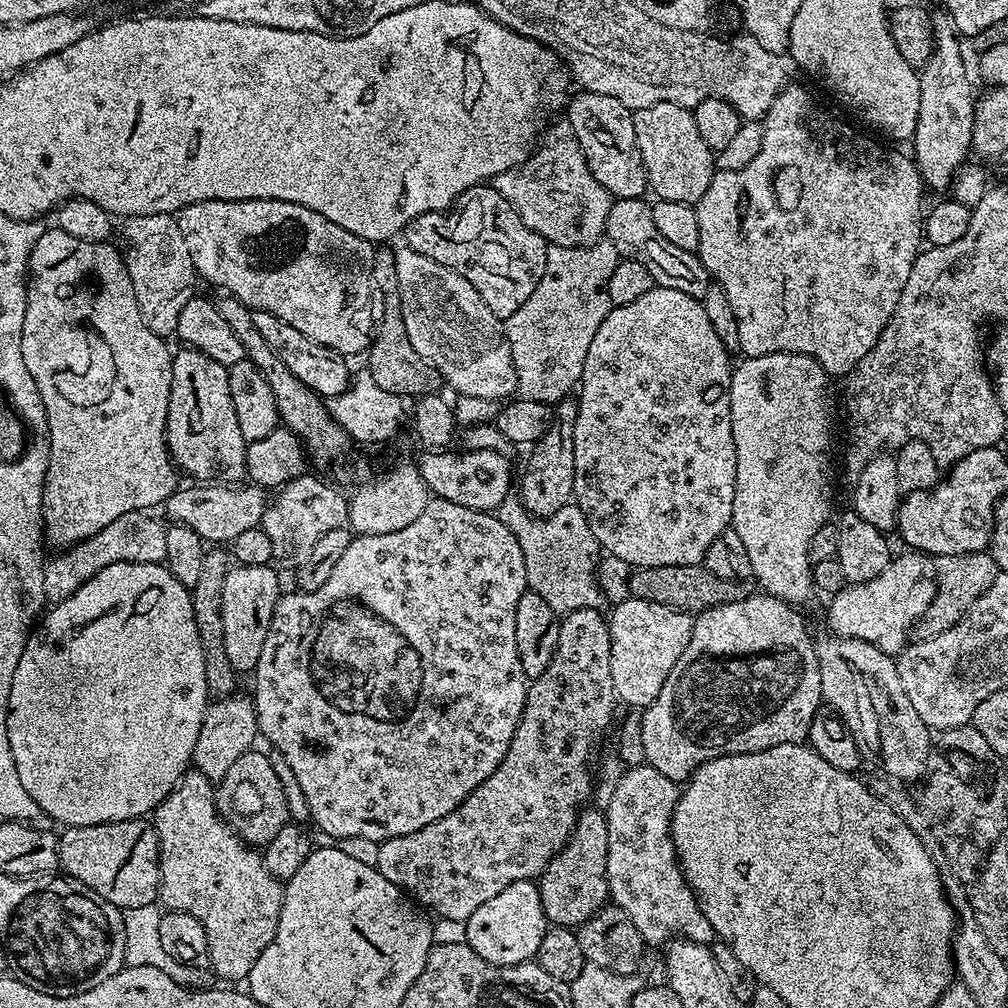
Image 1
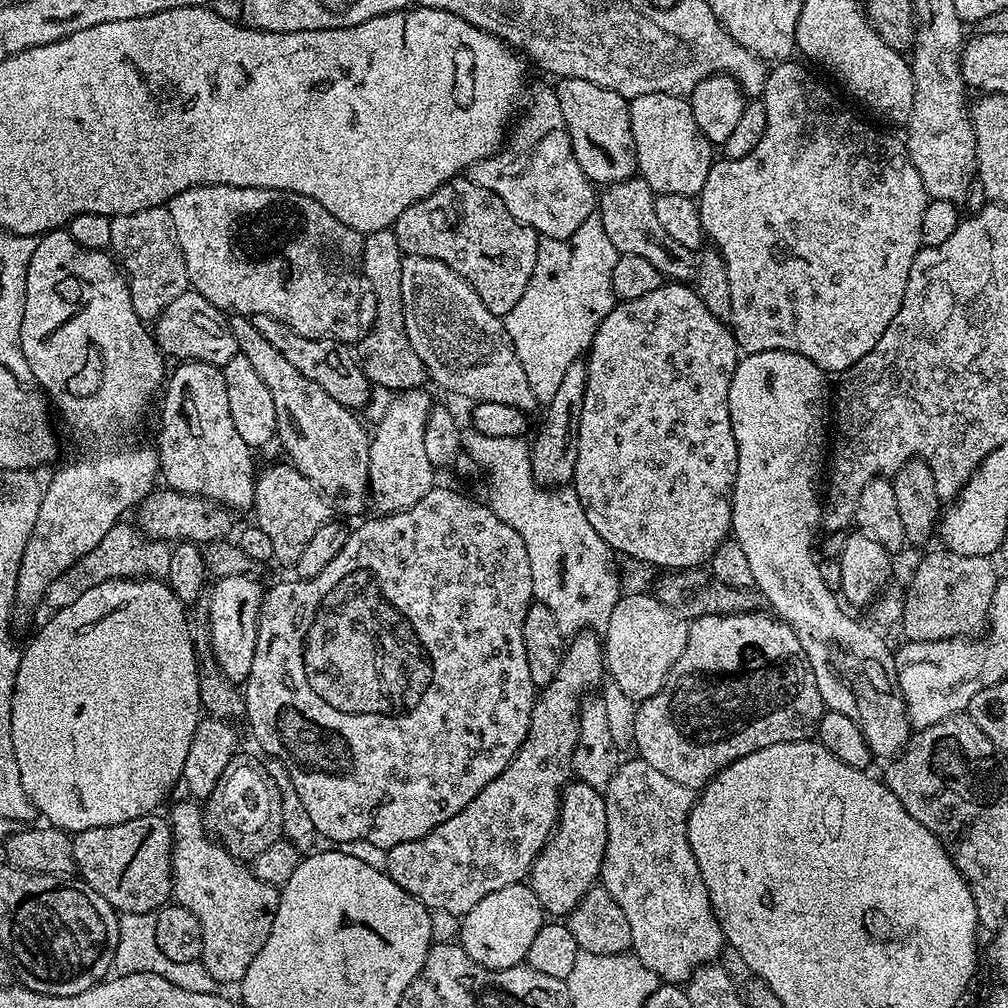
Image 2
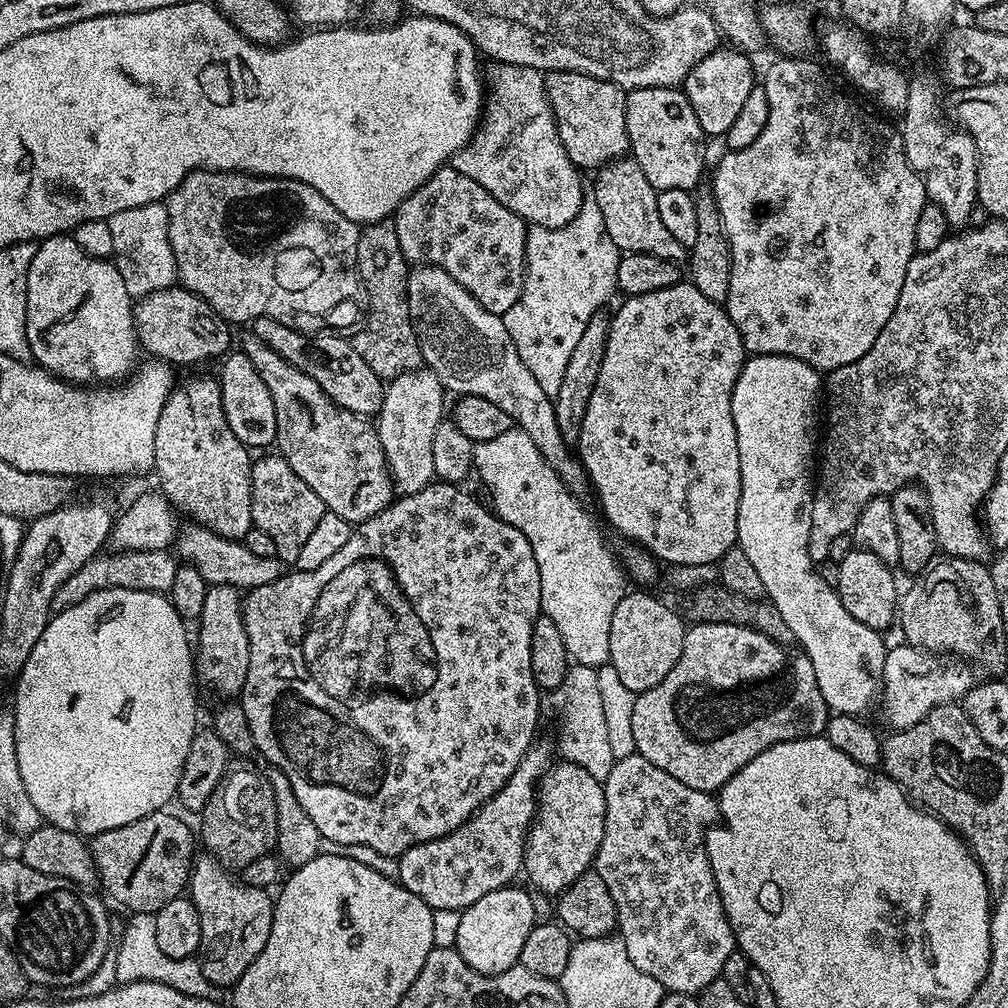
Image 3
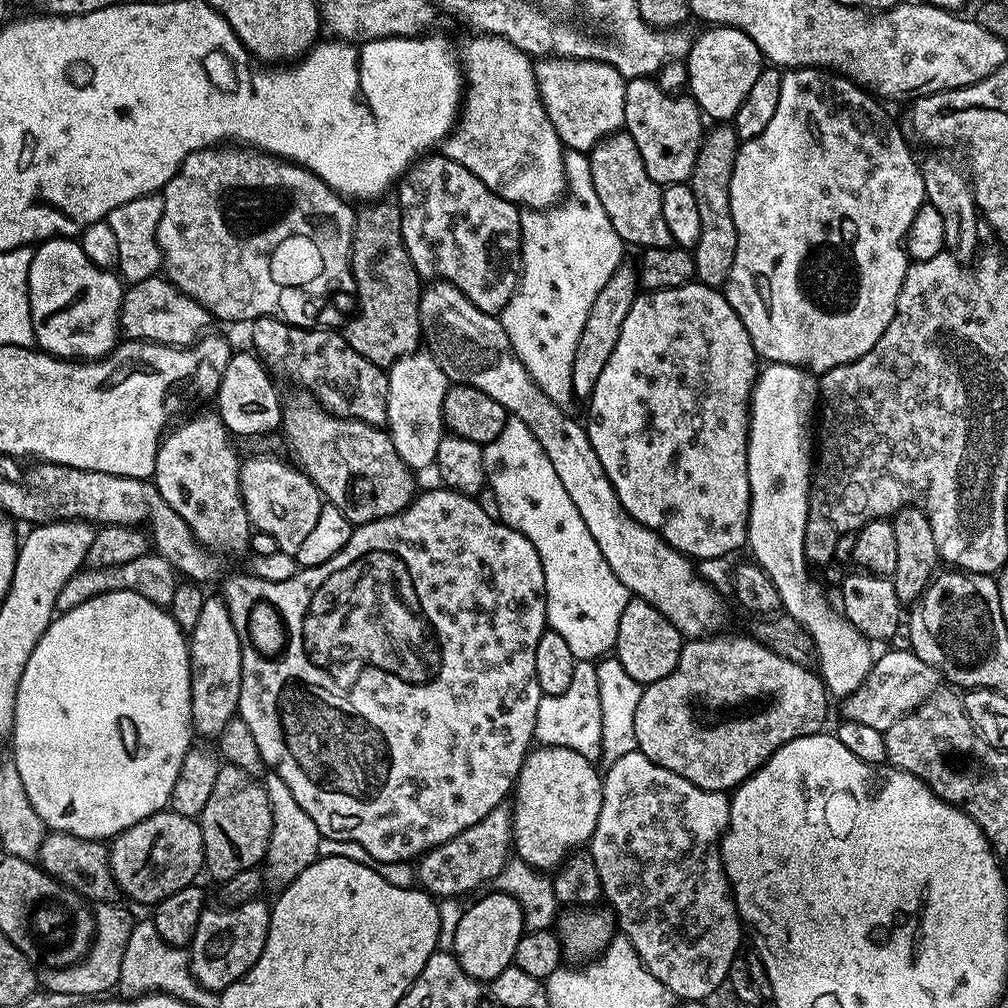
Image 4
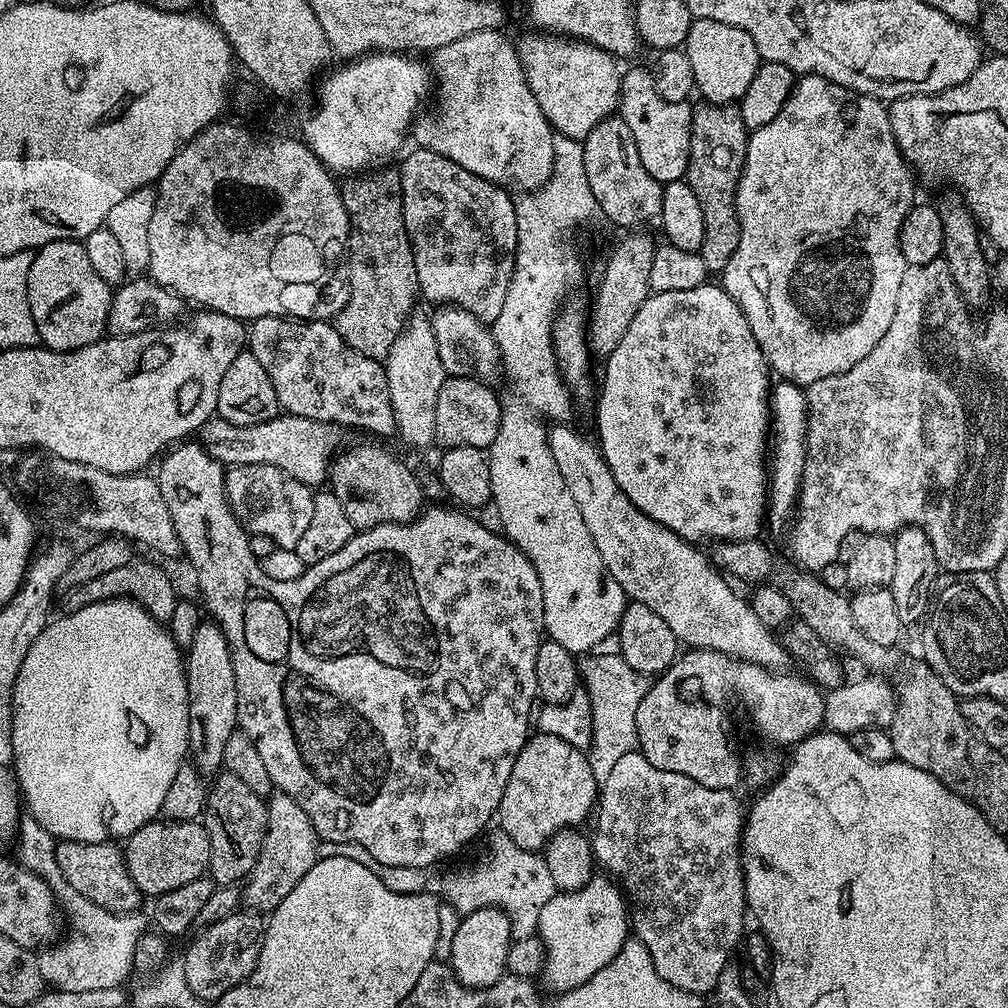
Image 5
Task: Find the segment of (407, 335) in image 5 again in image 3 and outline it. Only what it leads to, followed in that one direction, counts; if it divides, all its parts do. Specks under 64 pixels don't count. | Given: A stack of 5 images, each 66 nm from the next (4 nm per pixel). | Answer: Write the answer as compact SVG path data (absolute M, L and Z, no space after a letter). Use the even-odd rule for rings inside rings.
M426 366L415 368L412 372L403 372L387 381L384 401L374 427L388 463L388 473L392 476L393 489L400 496L418 494L418 490L433 483L436 476L434 430L438 428L438 422L446 416L444 396L446 397L446 389Z

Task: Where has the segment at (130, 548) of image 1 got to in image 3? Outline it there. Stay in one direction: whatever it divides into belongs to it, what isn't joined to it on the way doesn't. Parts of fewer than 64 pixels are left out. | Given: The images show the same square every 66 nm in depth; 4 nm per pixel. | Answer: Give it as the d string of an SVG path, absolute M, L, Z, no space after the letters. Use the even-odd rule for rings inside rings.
M108 550L93 556L90 562L86 562L86 566L82 566L82 570L74 570L74 574L70 574L70 578L66 578L62 586L58 586L52 599L52 607L56 610L69 608L82 602L82 598L90 598L90 594L98 590L111 588L168 594L172 591L177 567L177 557L168 550L138 550L137 552Z

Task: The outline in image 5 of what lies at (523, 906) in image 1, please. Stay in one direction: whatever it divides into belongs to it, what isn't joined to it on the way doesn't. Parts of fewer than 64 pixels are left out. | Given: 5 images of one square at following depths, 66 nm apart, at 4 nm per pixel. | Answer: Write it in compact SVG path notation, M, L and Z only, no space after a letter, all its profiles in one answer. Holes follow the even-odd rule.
M483 908L461 915L450 959L458 982L468 988L485 988L494 986L494 982L506 975L506 954L514 939L512 919L503 908Z

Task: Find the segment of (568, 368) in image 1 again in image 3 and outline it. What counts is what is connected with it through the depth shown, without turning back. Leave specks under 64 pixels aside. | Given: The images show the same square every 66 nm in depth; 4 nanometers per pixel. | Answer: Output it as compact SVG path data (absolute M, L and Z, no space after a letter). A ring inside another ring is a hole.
M592 198L585 199L576 217L566 226L547 228L534 224L528 228L522 294L518 302L514 302L514 306L504 312L502 319L518 350L518 358L526 362L526 370L538 378L538 386L542 386L548 396L554 398L558 394L558 386L562 386L566 365L570 362L574 345L582 338L582 330L586 330L590 318L603 309L600 307L611 298L612 292L617 291L616 279L621 255L620 248L614 246L614 238L606 234L602 210L598 210L595 199Z

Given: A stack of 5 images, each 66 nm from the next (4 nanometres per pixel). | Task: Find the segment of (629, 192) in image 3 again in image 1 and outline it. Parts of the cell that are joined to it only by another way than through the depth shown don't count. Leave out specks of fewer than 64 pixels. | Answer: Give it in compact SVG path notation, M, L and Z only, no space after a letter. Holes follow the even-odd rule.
M644 198L613 199L610 214L606 218L604 236L616 247L621 258L642 262L642 266L650 270L653 281L659 287L682 290L682 294L690 294L694 299L703 301L710 283L704 263L697 253L672 245L658 231L658 226L654 226L652 204L646 201Z

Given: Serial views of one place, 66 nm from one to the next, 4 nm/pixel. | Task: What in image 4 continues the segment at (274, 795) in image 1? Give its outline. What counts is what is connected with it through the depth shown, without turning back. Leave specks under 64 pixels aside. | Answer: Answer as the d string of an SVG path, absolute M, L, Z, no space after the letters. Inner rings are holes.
M233 764L220 767L218 778L214 778L214 791L198 819L204 843L204 868L216 882L257 867L267 857L272 829L270 798L263 783L246 770Z

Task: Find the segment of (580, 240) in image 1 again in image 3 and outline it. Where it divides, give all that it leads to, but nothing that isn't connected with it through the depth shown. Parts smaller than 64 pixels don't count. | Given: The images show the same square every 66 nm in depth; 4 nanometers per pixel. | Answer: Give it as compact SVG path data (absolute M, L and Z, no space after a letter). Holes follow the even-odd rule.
M497 63L495 67L492 77L489 75L486 80L486 99L480 123L468 140L468 145L452 155L451 167L466 174L466 178L474 178L482 190L490 190L490 194L494 194L502 206L518 214L529 225L538 224L547 228L566 226L578 214L586 193L580 181L581 169L572 164L559 138L556 118L544 85L545 73L517 64Z

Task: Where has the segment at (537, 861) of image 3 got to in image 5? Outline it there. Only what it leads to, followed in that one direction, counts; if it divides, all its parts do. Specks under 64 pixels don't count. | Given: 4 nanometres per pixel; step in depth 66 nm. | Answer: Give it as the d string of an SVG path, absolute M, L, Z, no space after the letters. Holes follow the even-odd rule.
M537 731L529 735L514 762L510 782L506 782L506 794L502 794L498 813L499 831L508 836L510 842L514 842L514 846L522 846L522 850L540 852L547 846L548 840L554 838L554 834L558 834L564 828L580 826L588 815L588 819L593 815L598 804L598 772L596 776L591 762L593 763L585 749L575 748L554 734Z

